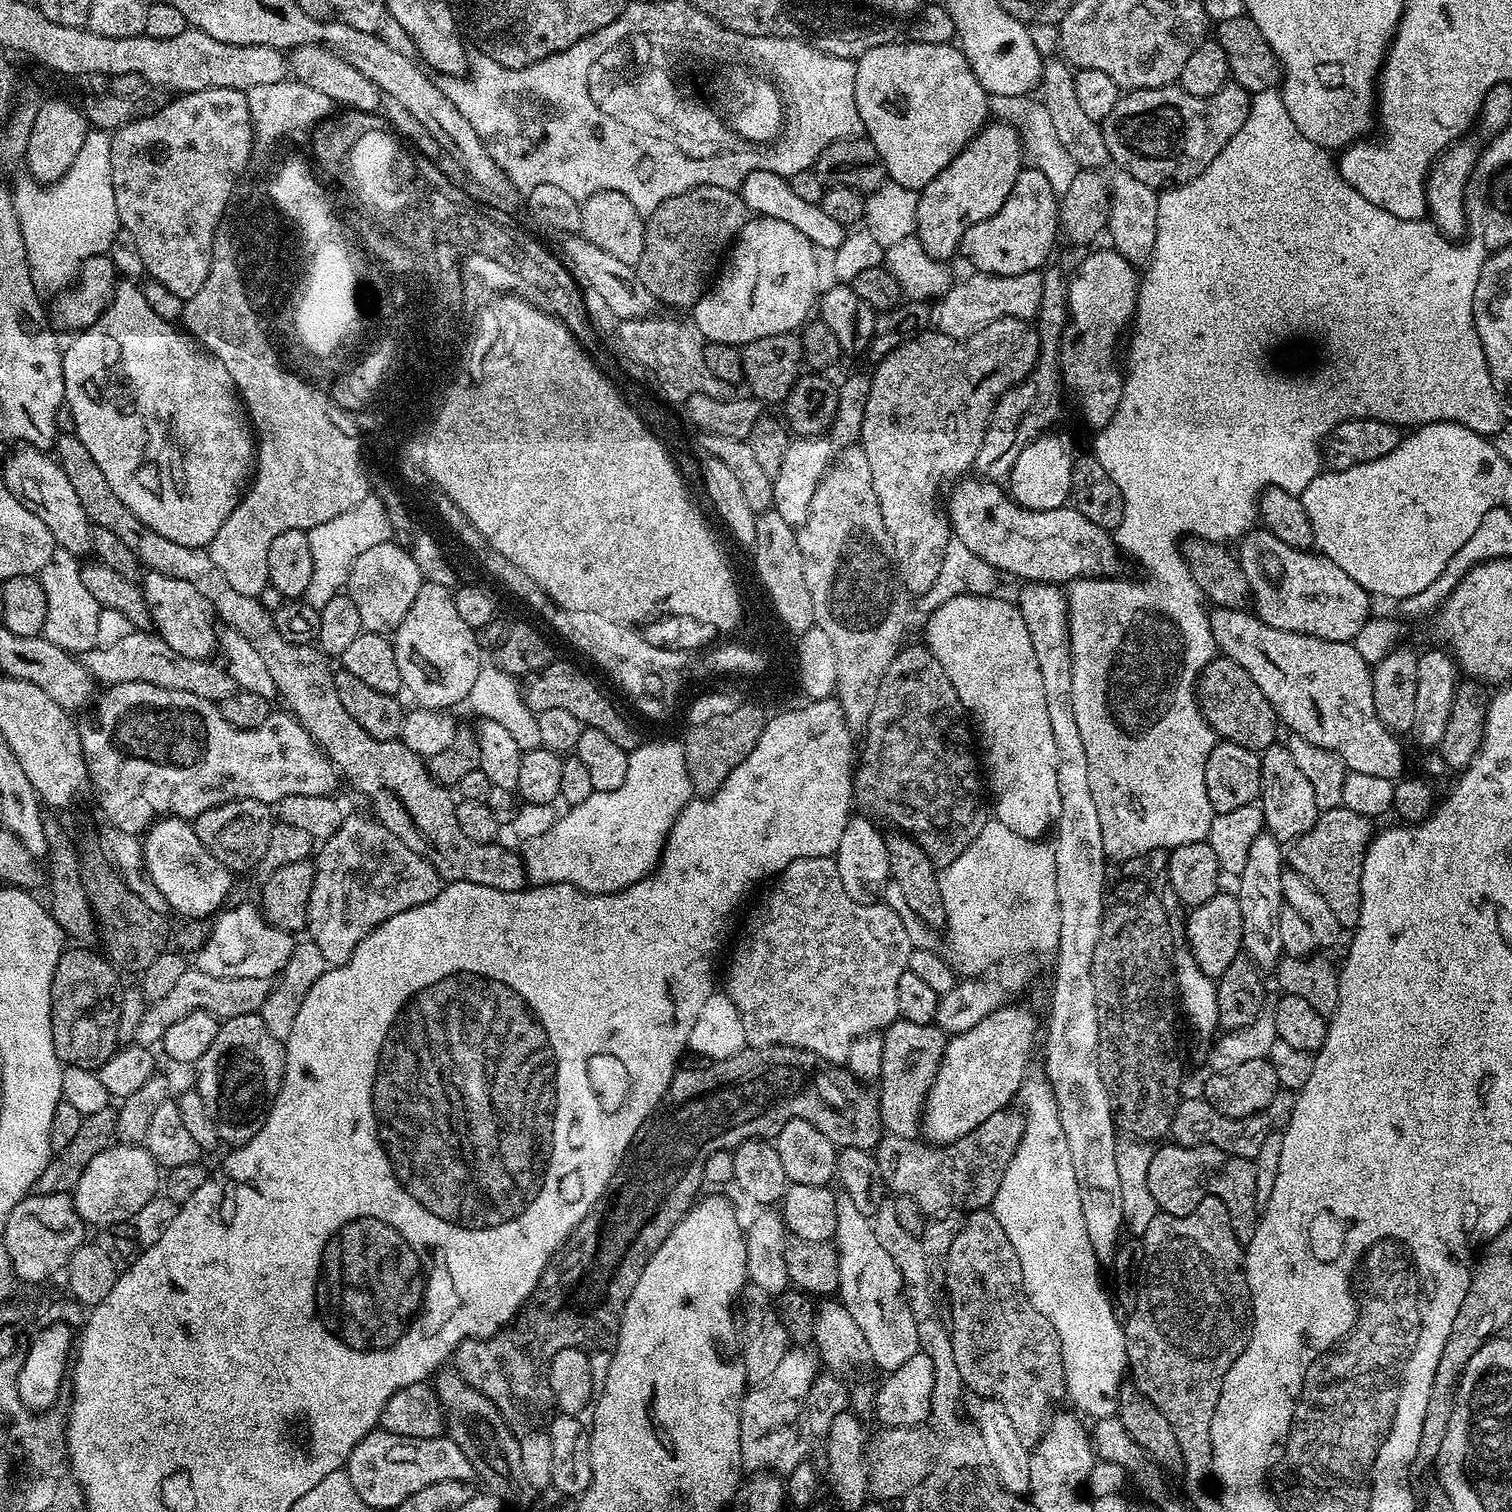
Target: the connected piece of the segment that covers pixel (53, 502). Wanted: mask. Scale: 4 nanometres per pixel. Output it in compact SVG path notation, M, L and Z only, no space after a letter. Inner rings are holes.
M20 444L4 460L4 476L2 483L30 510L30 514L38 514L42 522L46 522L46 530L55 538L57 545L69 551L77 558L91 553L92 529L86 510L82 510L82 502L78 502L78 494L74 486L70 486L70 478L62 470L59 460L47 451L32 448L29 444Z

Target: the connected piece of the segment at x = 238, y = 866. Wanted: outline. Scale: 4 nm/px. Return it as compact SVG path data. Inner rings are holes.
M231 800L225 804L214 806L195 817L194 827L202 846L222 862L233 874L248 872L255 864L264 864L264 855L274 839L273 805L263 804L257 800Z

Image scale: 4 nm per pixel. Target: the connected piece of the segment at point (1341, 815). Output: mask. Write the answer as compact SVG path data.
M1343 806L1338 808L1326 808L1320 813L1320 817L1314 822L1314 826L1306 834L1293 840L1286 848L1286 864L1289 869L1294 870L1299 876L1304 876L1326 898L1330 911L1334 918L1338 918L1341 929L1355 929L1360 913L1362 902L1362 862L1364 861L1364 849L1372 841L1374 835L1373 821L1362 814L1354 814L1354 810Z

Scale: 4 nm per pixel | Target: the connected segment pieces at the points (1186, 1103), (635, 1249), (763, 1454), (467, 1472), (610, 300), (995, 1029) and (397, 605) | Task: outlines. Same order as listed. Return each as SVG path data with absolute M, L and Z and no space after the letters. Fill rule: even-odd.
M1279 1088L1270 1102L1260 1112L1255 1112L1253 1116L1246 1118L1230 1118L1214 1106L1210 1106L1207 1100L1197 1098L1197 1100L1181 1099L1174 1114L1172 1123L1171 1139L1182 1147L1198 1147L1209 1144L1217 1147L1218 1150L1228 1155L1237 1155L1242 1159L1255 1161L1258 1150L1262 1150L1262 1142L1274 1131L1283 1130L1290 1122L1290 1114L1294 1114L1296 1105L1296 1092L1291 1088Z
M781 1044L765 1048L745 1046L730 1058L696 1063L700 1064L692 1064L689 1068L677 1067L666 1094L660 1100L660 1107L636 1131L624 1161L617 1166L616 1173L610 1178L602 1198L594 1202L594 1215L590 1220L592 1229L588 1232L588 1240L568 1240L564 1243L563 1250L557 1252L544 1267L544 1272L530 1297L534 1301L534 1308L530 1312L536 1312L536 1316L522 1314L522 1318L512 1321L510 1326L516 1332L532 1328L532 1332L528 1334L530 1348L540 1348L540 1344L536 1344L536 1336L540 1336L540 1340L548 1340L548 1344L552 1344L552 1356L558 1354L558 1350L565 1347L566 1342L576 1341L579 1347L589 1354L611 1353L618 1342L620 1315L630 1298L630 1290L634 1290L634 1282L638 1282L646 1262L650 1262L658 1246L662 1246L662 1242L674 1230L676 1223L701 1195L704 1163L710 1154L734 1149L747 1140L775 1138L791 1119L810 1122L818 1130L822 1130L822 1134L826 1134L826 1138L830 1138L830 1142L836 1145L837 1149L860 1147L872 1150L880 1141L882 1129L879 1095L875 1091L868 1092L869 1085L849 1072L847 1067L832 1064L810 1050ZM572 1276L584 1276L584 1284L589 1288L589 1292L582 1293L580 1300L588 1304L588 1313L581 1324L567 1328L566 1325L548 1317L552 1308L547 1304L547 1300L552 1300L559 1292L566 1291Z
M808 1346L789 1347L782 1362L778 1362L777 1368L770 1373L770 1378L766 1378L766 1382L761 1384L751 1385L745 1391L744 1400L740 1403L740 1463L745 1469L775 1470L777 1473L787 1474L794 1470L794 1466L805 1463L807 1456L804 1455L808 1452L810 1440L806 1435L804 1403L808 1401L810 1386L818 1375L818 1356L811 1347L804 1347Z
M447 1435L428 1438L428 1444L416 1444L416 1448L406 1448L402 1454L350 1454L346 1465L348 1478L358 1497L373 1510L388 1508L394 1510L410 1494L418 1494L434 1482L473 1479L474 1473L466 1454Z
M572 234L565 240L568 241L564 244L563 259L581 289L596 291L620 320L640 320L644 316L653 315L655 308L652 307L657 307L658 302L650 290L642 286L633 265L614 258L614 254L606 254L606 250L598 250L598 246L594 246L594 242L585 236Z
M1012 1007L994 1010L966 1034L949 1039L938 1074L924 1100L922 1136L927 1143L954 1142L1017 1099L1036 1044L1036 1016L1028 1008Z
M391 540L370 546L354 560L348 575L346 592L358 608L363 629L389 635L395 633L397 626L401 624L423 583L417 562L404 547Z

